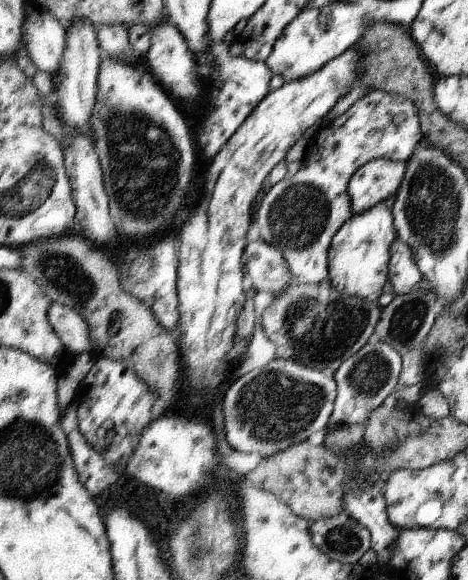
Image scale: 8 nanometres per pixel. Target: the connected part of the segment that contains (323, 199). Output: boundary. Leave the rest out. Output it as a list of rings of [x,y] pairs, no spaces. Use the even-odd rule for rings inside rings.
[[[370,90],[358,98],[343,114],[329,122],[327,128],[320,127],[306,147],[306,155],[300,169],[292,177],[284,176],[270,187],[268,193],[258,201],[255,210],[255,223],[260,229],[260,237],[275,247],[287,261],[293,277],[293,285],[320,284],[329,277],[329,252],[338,231],[352,219],[354,209],[349,194],[349,181],[366,162],[376,158],[390,158],[407,162],[423,141],[420,111],[405,94]]]

